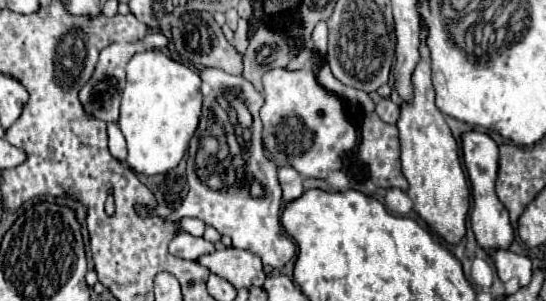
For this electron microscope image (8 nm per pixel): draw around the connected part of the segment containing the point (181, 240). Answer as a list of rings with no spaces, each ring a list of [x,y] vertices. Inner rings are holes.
[[[177,232],[169,242],[169,252],[183,260],[197,260],[203,254],[213,252],[215,246],[203,238],[195,238],[187,232]]]

